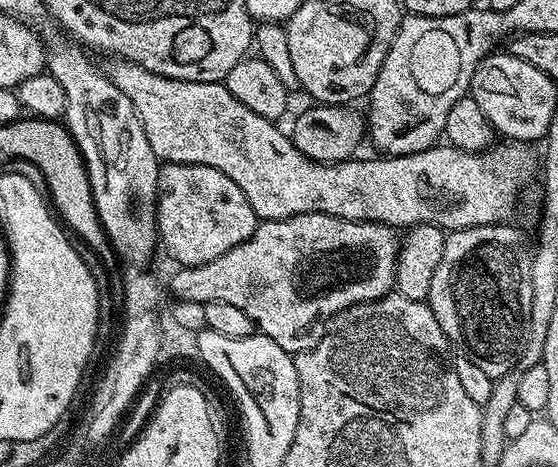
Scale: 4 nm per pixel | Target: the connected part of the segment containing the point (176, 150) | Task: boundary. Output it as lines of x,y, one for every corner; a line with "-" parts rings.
120,58
114,59
112,63
113,65
107,68
107,75
111,78
111,82
115,82
115,86
119,86
119,90
123,90
123,94
127,94
127,98
131,98
131,106
135,106
135,114
139,114
139,122
143,122
143,130
147,134
147,142
151,142
151,150
155,150
158,161
166,164
211,166
211,170
219,170
219,174
227,174
227,178
231,178
231,182
235,182
235,186
239,186
239,190
243,190
243,194
247,194
247,202
251,202
255,214
261,220
282,220
283,218
298,216
299,214
318,212
319,214
331,214
335,218
366,220
372,224
387,224
394,230
405,230
415,224
434,224
435,227
442,230
478,228
479,226
508,221
510,219
509,215
513,212
513,207
517,204
517,199
521,196
521,191
528,186
529,179
536,172
538,175
539,172
538,153
536,156
529,149
532,147
525,142
501,142
501,145
498,143
484,152
464,152
462,148
455,148
448,142
441,142
427,150
416,152
415,154
407,154
406,156
382,155
380,158
377,158
381,160
360,160
360,158
354,158
352,160
344,160
338,164
320,164
314,160
309,160
293,145
293,137
288,131
280,132
277,129
278,125
274,121
255,114
255,110
247,110
247,106
243,106
243,102
239,102
239,98
235,98
235,94
231,94
231,90
227,90
224,83
183,82
175,78
165,78
163,74
153,74
151,70
145,70
143,66
139,66
135,62

